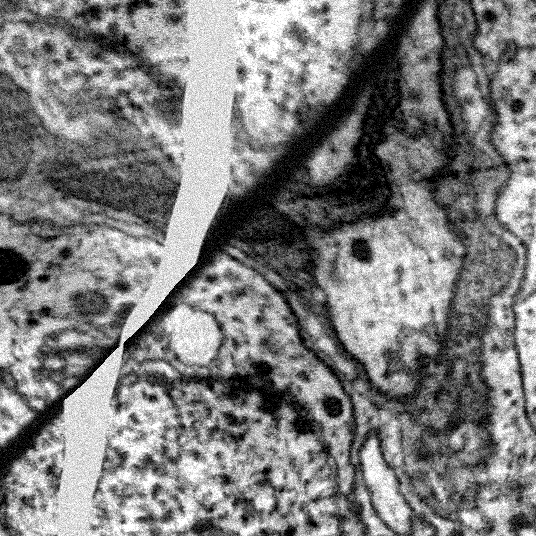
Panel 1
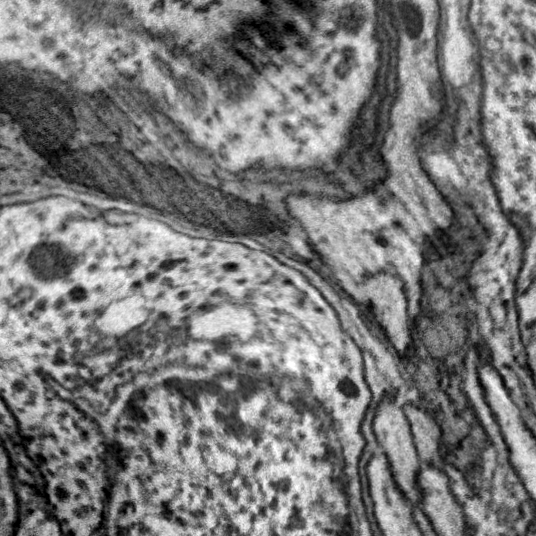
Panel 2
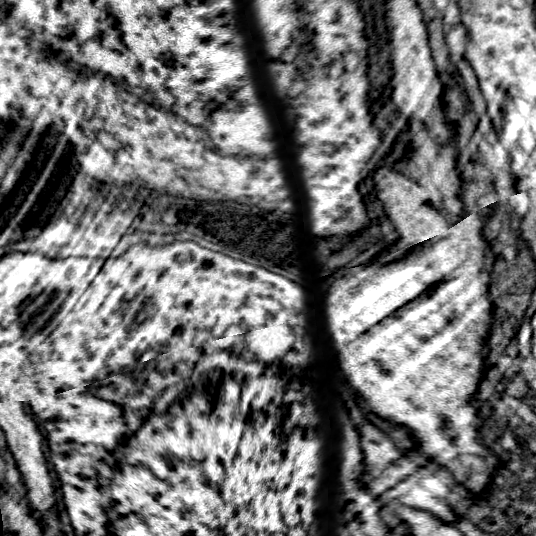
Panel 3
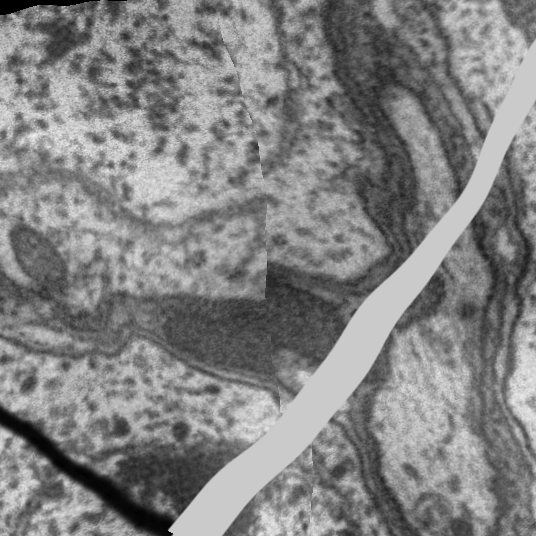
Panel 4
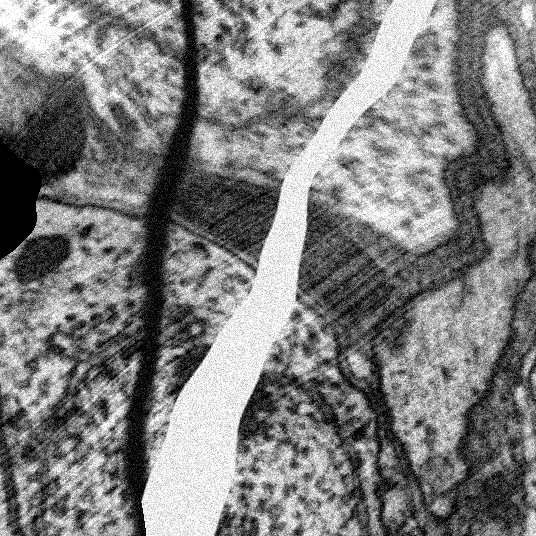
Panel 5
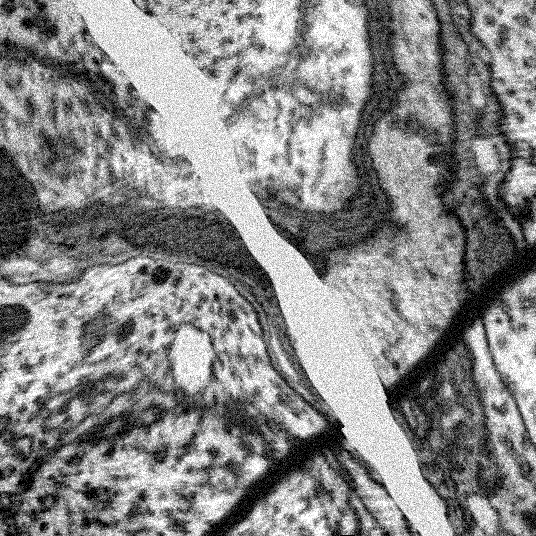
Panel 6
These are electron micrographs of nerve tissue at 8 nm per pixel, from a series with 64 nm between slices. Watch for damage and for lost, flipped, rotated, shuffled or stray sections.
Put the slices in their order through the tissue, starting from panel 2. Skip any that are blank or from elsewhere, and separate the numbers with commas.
2, 1, 6, 3, 5, 4

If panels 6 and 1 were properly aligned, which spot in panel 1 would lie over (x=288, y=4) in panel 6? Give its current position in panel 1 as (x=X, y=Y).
(x=344, y=54)

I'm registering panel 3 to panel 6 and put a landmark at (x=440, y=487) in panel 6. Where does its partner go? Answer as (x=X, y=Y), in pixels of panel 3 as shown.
(x=492, y=519)

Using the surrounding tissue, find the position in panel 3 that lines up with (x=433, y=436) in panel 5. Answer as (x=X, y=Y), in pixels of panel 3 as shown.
(x=446, y=425)

